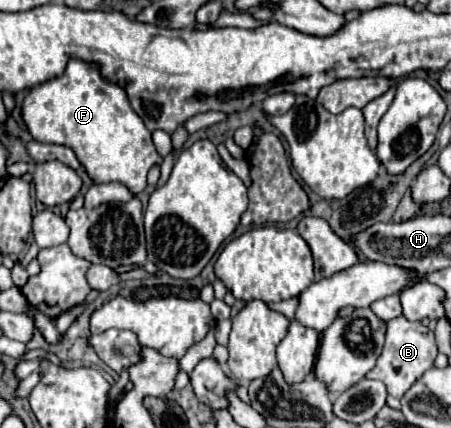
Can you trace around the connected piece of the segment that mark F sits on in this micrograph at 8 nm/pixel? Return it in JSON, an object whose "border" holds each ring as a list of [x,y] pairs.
{"border":[[[71,59],[61,77],[33,87],[23,101],[21,117],[35,141],[71,147],[95,183],[119,181],[137,195],[147,187],[149,169],[163,163],[151,141],[151,131],[131,109],[125,91],[105,81],[97,65],[81,59]]]}

